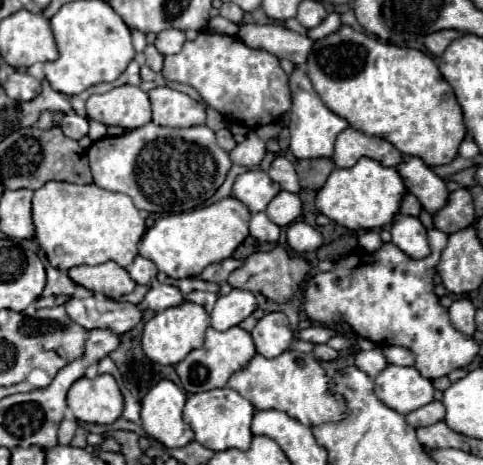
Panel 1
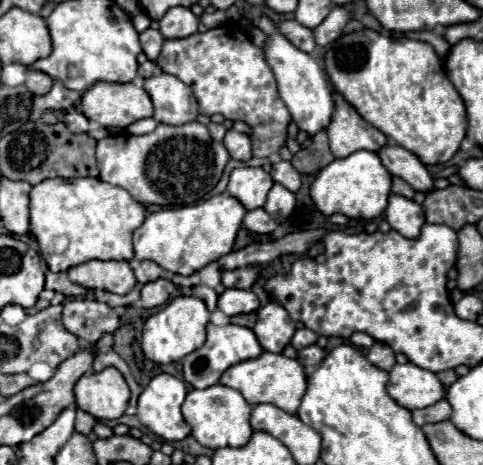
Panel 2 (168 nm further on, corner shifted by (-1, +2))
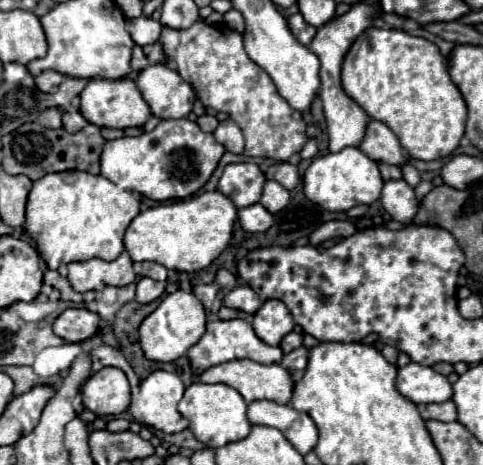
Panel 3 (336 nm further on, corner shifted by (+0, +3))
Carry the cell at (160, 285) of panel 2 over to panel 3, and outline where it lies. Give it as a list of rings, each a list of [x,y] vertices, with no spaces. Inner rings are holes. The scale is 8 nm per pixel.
[[[141,278],[137,282],[137,296],[135,300],[141,304],[149,304],[153,300],[157,300],[165,290],[165,282],[155,282],[151,278]]]

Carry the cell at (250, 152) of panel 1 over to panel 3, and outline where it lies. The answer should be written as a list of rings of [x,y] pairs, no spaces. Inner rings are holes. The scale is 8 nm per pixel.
[[[231,118],[221,120],[219,126],[215,128],[213,136],[215,136],[215,140],[217,140],[219,144],[223,144],[229,152],[233,152],[233,154],[241,154],[241,152],[243,152],[243,146],[245,146],[243,134],[241,134],[239,126],[237,126]]]

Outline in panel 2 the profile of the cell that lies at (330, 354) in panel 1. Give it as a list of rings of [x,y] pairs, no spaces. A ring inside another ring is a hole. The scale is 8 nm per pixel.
[[[318,345],[304,347],[304,349],[300,349],[300,353],[298,353],[298,359],[300,359],[300,361],[304,361],[304,365],[306,365],[306,367],[312,367],[312,365],[322,363],[322,359],[324,359],[324,357],[326,357],[326,351],[324,351],[322,347],[318,347]]]

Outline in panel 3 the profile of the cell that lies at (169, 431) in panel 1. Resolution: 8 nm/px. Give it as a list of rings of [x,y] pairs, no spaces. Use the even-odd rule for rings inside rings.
[[[155,370],[141,382],[141,392],[131,402],[129,412],[139,424],[147,424],[165,434],[181,432],[189,426],[177,410],[183,390],[185,386],[177,374]]]

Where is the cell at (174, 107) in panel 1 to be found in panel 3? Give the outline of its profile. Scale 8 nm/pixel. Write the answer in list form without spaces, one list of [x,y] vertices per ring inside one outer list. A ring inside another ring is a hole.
[[[153,64],[139,72],[137,88],[157,118],[185,118],[195,104],[195,92],[173,68]]]

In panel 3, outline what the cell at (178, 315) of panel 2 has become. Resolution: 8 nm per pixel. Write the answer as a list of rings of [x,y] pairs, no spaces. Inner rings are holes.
[[[177,290],[169,294],[155,312],[151,312],[139,328],[139,342],[149,360],[155,362],[173,362],[183,356],[199,338],[205,334],[205,310],[203,304],[191,294]]]

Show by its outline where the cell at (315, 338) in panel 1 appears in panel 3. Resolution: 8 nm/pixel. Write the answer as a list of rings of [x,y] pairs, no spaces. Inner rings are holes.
[[[289,332],[283,340],[281,340],[281,344],[279,344],[279,348],[287,354],[287,352],[291,352],[291,350],[295,350],[295,348],[299,348],[301,346],[301,334],[297,334],[297,332]]]

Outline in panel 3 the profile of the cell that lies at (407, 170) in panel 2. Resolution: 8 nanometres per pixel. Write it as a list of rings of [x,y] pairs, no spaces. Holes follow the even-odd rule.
[[[369,118],[367,122],[367,130],[359,144],[359,150],[377,162],[387,162],[395,166],[407,162],[397,136],[383,122],[377,122],[373,118]]]

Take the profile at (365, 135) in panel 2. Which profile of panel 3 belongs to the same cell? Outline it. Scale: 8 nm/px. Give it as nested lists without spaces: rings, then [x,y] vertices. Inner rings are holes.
[[[359,2],[353,4],[349,12],[329,20],[325,26],[321,26],[317,30],[317,36],[313,38],[313,42],[309,44],[309,48],[319,56],[321,60],[321,70],[319,70],[319,78],[321,78],[321,90],[319,96],[323,100],[323,112],[325,112],[325,120],[327,120],[327,130],[329,130],[329,150],[331,152],[341,152],[347,146],[357,146],[363,140],[363,130],[367,126],[367,114],[365,110],[345,94],[343,86],[341,86],[341,64],[345,54],[349,52],[351,44],[357,40],[359,34],[363,34],[367,28],[373,26],[373,18],[377,16],[377,6]]]

